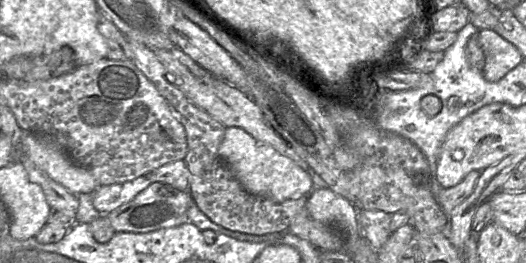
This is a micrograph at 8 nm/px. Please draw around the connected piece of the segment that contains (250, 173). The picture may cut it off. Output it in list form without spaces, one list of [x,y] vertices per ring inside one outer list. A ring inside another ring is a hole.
[[[226,127],[219,155],[241,186],[253,195],[283,202],[290,198],[308,196],[313,190],[313,183],[307,170],[292,158],[257,140],[240,127]]]

